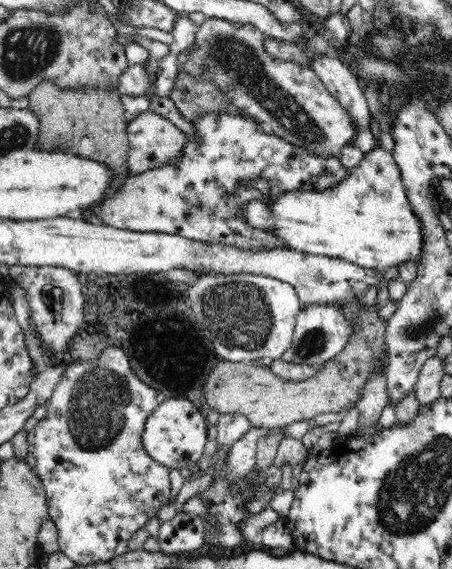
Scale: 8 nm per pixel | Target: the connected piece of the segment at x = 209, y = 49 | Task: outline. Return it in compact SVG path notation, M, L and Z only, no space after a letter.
M206 18L200 24L194 40L198 48L188 56L187 62L182 64L182 67L193 77L212 80L221 90L228 88L232 104L248 112L256 122L261 124L263 132L275 134L287 143L307 151L313 157L321 157L321 159L333 157L341 160L343 148L355 146L357 127L351 115L327 90L317 73L309 66L271 58L263 49L264 36L264 32L252 24L242 24L240 28L235 28L233 23L225 19Z

